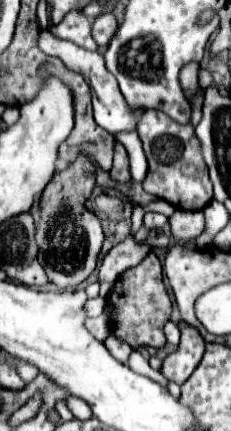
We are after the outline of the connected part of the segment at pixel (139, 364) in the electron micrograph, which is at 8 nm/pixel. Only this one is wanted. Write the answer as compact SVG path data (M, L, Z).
M132 351L132 353L130 353L128 365L130 365L136 373L142 373L142 375L146 375L146 377L150 377L150 379L154 379L154 381L158 381L158 383L162 383L162 385L166 387L166 377L164 377L160 371L154 371L154 369L148 365L148 361L146 361L138 351Z

